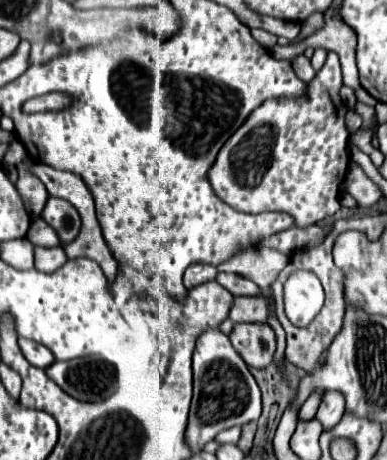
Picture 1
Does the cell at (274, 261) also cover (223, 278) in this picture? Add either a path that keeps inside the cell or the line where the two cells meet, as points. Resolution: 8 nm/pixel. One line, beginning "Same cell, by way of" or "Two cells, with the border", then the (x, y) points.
Two cells, with the border (220, 272), (234, 273), (237, 275), (241, 275), (241, 277), (246, 277), (247, 279), (254, 281), (262, 289), (262, 292), (264, 294)

